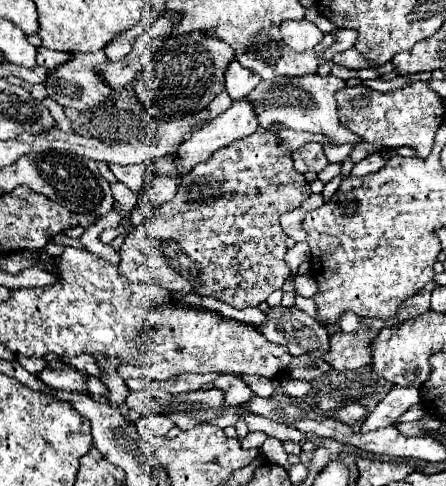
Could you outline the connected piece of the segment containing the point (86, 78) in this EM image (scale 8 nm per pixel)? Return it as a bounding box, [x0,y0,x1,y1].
[44,48,112,112]

